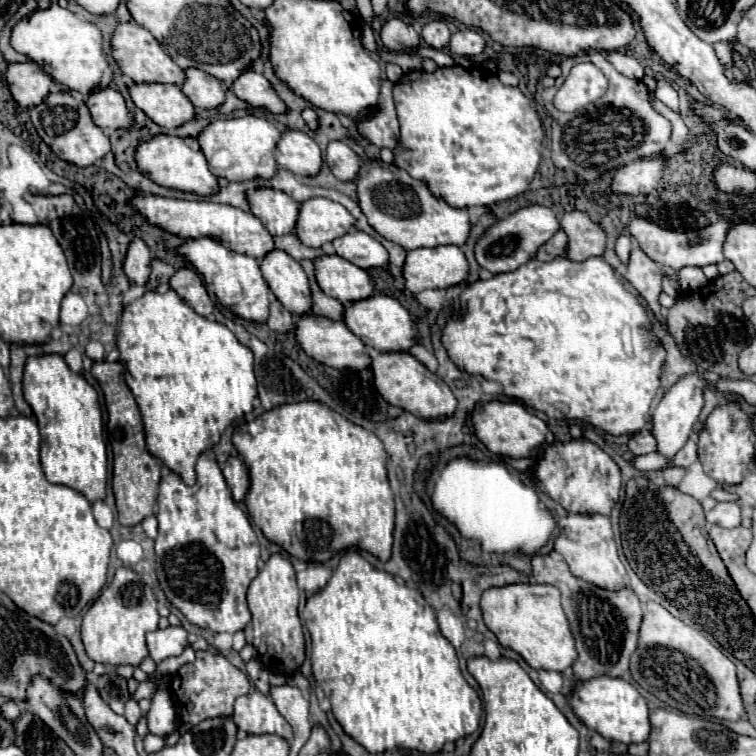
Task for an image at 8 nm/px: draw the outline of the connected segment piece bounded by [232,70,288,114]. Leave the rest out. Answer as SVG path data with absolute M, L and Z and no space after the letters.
M246 70L232 86L232 92L256 108L266 108L272 114L284 114L288 112L288 106L284 100L276 94L272 84L258 72Z

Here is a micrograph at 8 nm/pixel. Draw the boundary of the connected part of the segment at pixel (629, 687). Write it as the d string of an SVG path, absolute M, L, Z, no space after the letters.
M598 676L584 684L584 692L578 700L570 702L574 714L592 730L596 730L600 736L622 742L622 744L634 744L634 742L646 742L650 736L650 720L648 720L648 704L644 696L638 692L638 688L622 678L610 678L610 676Z

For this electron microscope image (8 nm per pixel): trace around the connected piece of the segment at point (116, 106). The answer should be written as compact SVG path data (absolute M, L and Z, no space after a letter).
M100 88L98 92L92 92L86 100L92 120L100 128L124 128L128 130L134 124L132 112L126 108L126 102L122 94L114 88Z

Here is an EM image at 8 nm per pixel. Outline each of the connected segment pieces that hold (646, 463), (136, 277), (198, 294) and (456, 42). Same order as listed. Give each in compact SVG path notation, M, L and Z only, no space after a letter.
M654 452L654 454L644 454L644 456L636 456L632 460L632 464L642 470L642 472L658 472L658 470L666 470L672 466L672 460Z
M134 238L128 244L128 254L124 260L124 272L132 284L144 286L148 282L150 262L152 262L152 256L150 256L146 242L142 238Z
M178 268L170 278L172 290L176 290L200 316L210 316L214 310L214 302L210 300L202 278L192 268Z
M472 28L458 30L450 38L450 52L458 54L458 56L474 58L474 56L482 54L484 48L486 48L486 42L484 42L482 34L478 30L472 30Z

